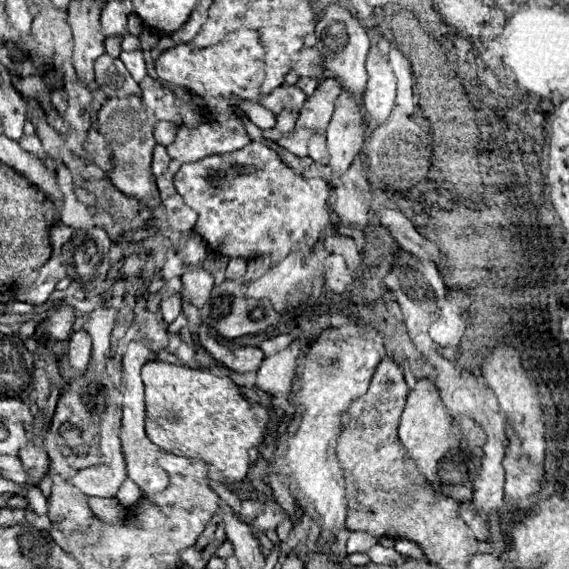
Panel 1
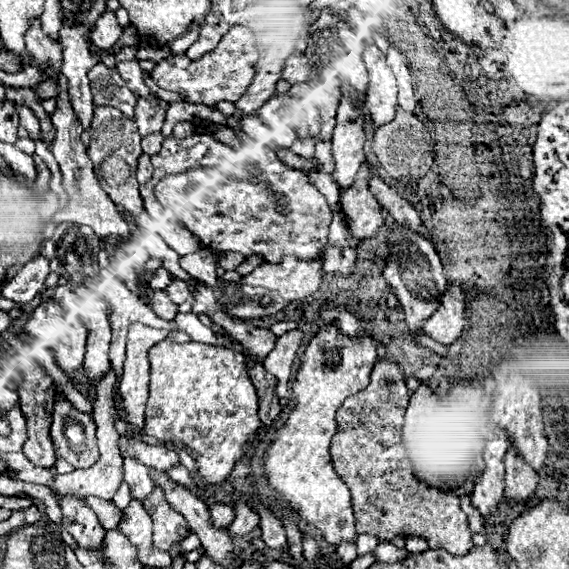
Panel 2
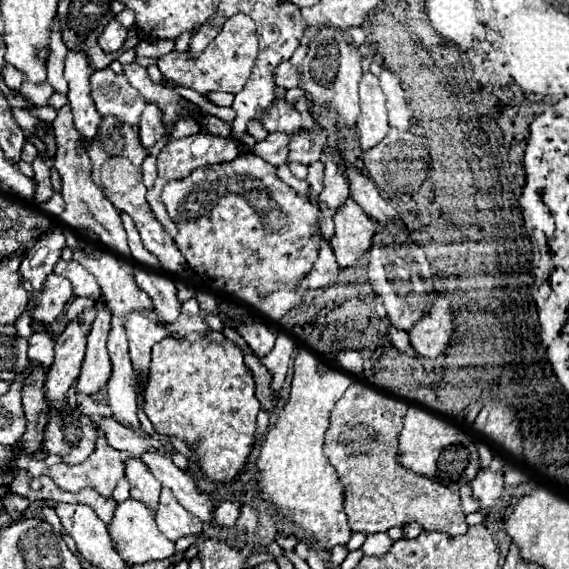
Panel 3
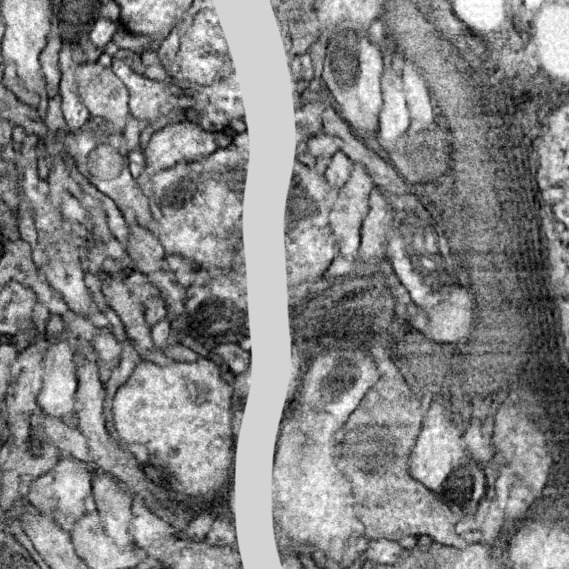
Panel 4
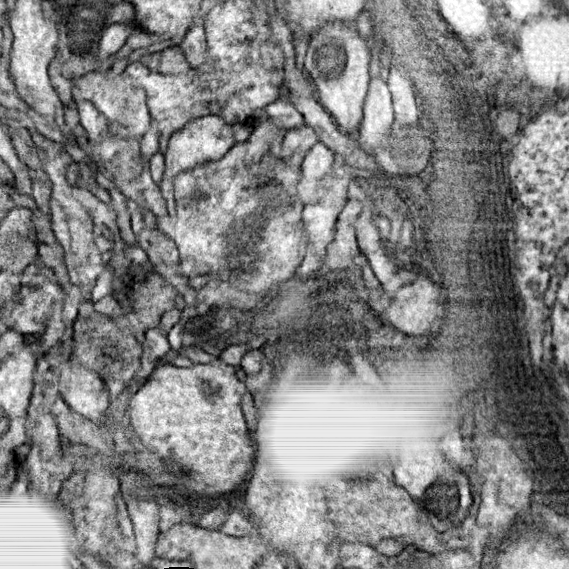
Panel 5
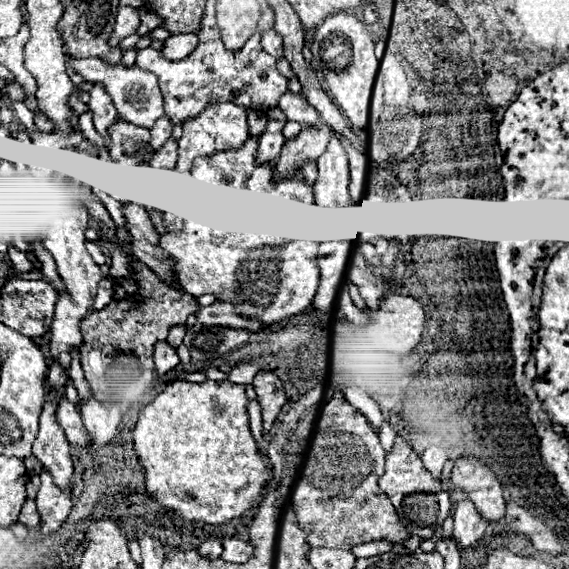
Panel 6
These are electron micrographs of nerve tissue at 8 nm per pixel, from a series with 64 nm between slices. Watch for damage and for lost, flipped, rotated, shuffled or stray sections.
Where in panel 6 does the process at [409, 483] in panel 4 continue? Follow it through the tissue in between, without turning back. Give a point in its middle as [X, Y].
[339, 510]

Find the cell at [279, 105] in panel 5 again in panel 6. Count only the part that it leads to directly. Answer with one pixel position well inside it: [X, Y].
[294, 107]

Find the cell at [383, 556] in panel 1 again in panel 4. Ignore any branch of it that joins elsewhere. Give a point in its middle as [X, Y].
[381, 551]

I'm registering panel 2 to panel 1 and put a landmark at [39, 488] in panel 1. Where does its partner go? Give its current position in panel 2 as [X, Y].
[49, 489]

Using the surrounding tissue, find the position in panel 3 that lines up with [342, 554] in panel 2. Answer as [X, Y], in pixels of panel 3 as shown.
[339, 549]

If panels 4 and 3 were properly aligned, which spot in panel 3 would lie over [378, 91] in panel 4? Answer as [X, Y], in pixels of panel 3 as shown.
[357, 101]

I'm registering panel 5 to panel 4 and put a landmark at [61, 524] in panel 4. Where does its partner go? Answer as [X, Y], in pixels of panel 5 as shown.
[93, 522]

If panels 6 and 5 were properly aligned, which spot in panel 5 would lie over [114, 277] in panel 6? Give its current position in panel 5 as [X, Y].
[113, 266]

